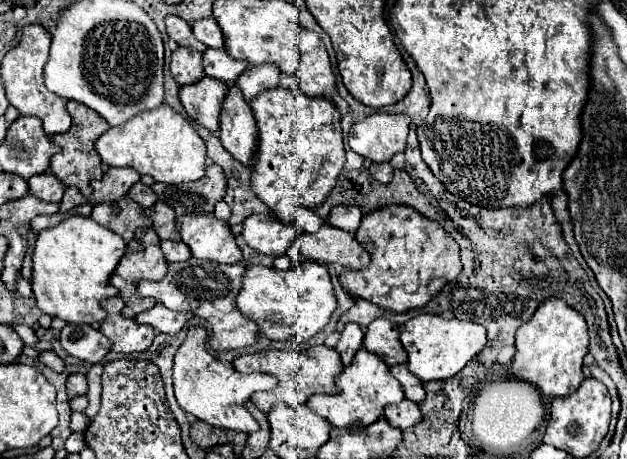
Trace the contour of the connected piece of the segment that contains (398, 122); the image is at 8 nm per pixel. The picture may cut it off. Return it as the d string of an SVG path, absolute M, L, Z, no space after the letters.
M370 114L350 128L348 146L372 162L388 162L396 152L404 152L408 126L406 114Z

